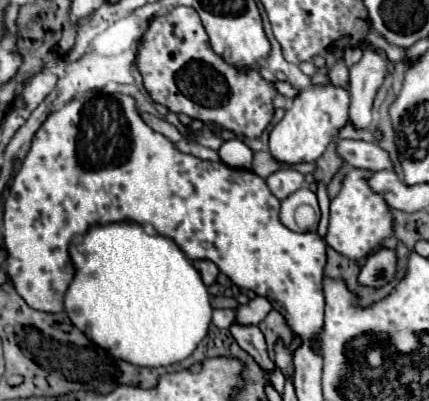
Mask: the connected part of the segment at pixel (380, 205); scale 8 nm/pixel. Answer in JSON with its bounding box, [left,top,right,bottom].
[324,168,394,260]

